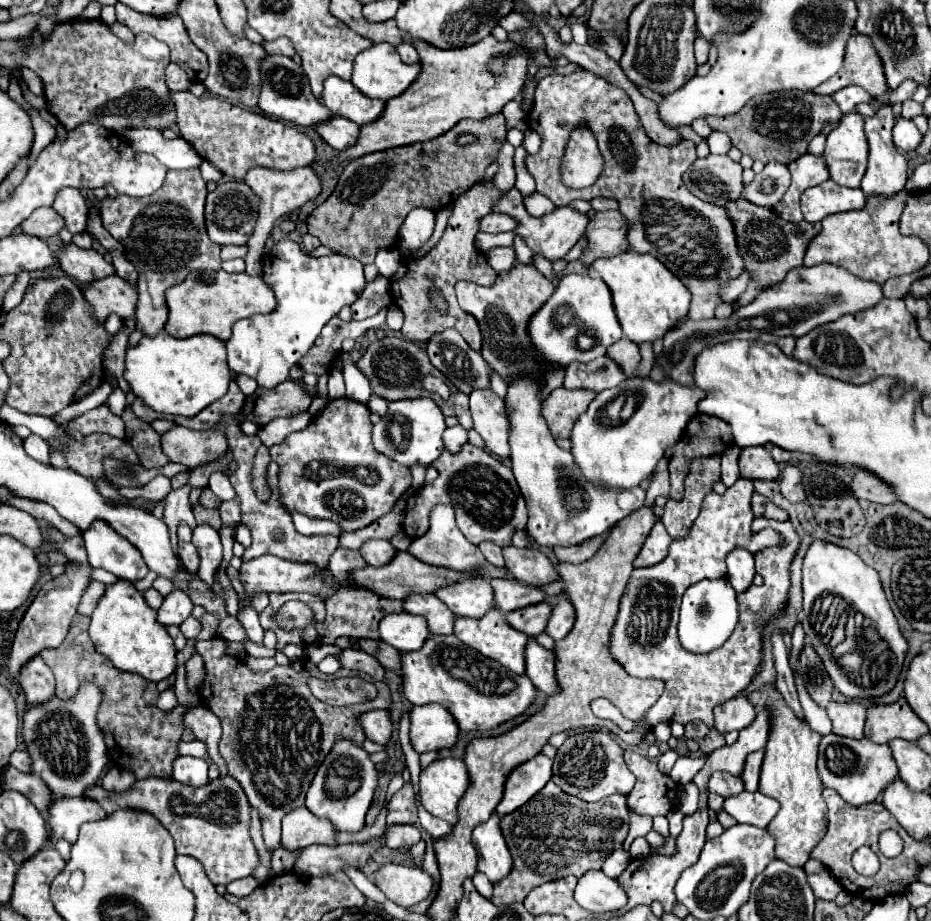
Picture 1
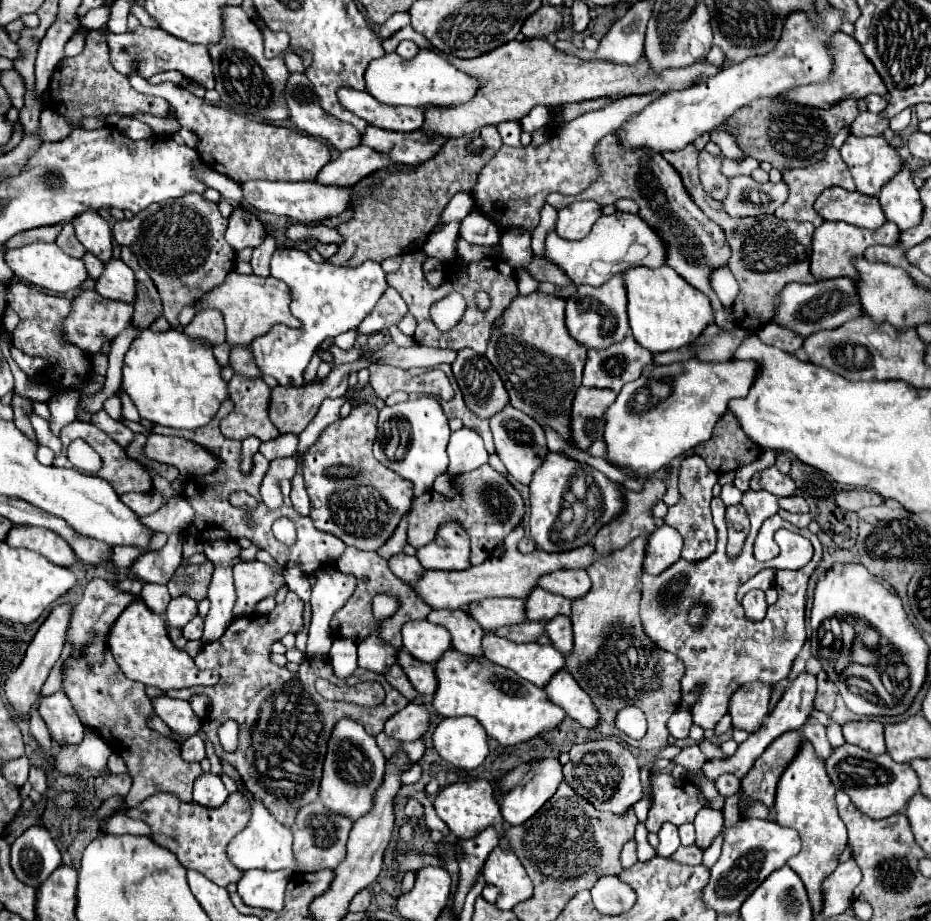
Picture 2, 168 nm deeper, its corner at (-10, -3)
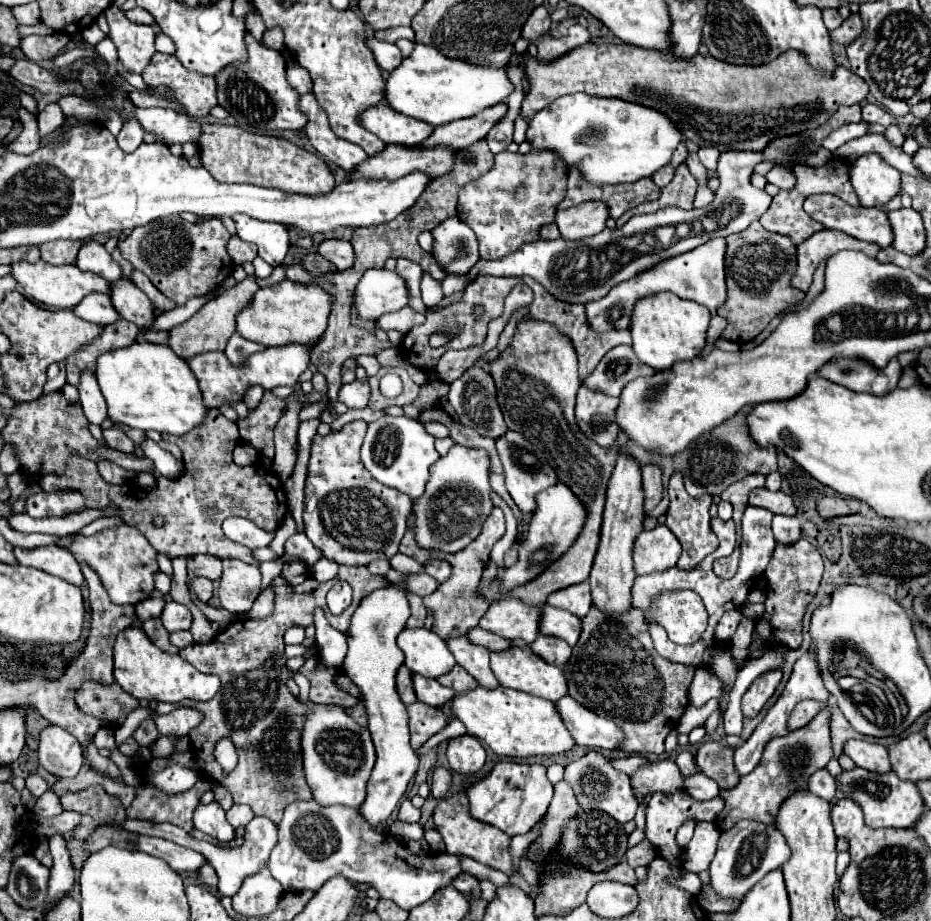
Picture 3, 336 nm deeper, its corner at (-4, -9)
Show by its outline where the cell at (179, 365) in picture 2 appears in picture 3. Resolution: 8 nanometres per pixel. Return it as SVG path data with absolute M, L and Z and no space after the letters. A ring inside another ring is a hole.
M134 342L128 348L98 358L96 380L108 404L108 418L138 430L156 430L182 436L200 426L208 414L202 390L188 362L178 358L166 344Z

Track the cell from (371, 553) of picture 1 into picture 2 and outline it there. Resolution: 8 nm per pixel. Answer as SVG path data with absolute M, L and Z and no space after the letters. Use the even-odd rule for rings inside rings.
M398 554L398 556L390 558L388 566L404 582L416 582L416 580L420 580L420 576L424 572L418 558L416 556L406 556L406 554Z

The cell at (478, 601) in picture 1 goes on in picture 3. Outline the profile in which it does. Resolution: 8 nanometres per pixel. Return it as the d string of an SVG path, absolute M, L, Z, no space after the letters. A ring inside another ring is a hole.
M494 602L480 618L480 628L490 630L502 638L522 638L532 644L538 636L542 610L536 606L524 606L524 602Z

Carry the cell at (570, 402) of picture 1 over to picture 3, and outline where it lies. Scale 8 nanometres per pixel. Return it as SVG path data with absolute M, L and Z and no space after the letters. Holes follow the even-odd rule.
M584 386L578 390L576 422L580 430L602 448L612 446L618 438L618 426L614 422L616 406L618 398L606 396L602 392L592 392Z

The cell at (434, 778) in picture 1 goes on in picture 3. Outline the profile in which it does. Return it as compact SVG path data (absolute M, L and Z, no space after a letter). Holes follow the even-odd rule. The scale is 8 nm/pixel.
M456 792L448 798L438 800L436 808L434 808L434 828L440 832L444 844L446 844L446 852L450 854L460 854L460 856L470 856L490 868L502 870L504 874L512 874L512 858L508 854L508 844L510 844L510 836L504 834L502 830L498 830L492 824L480 822L476 818L472 818L470 814L470 804L468 804L468 796L466 792Z

